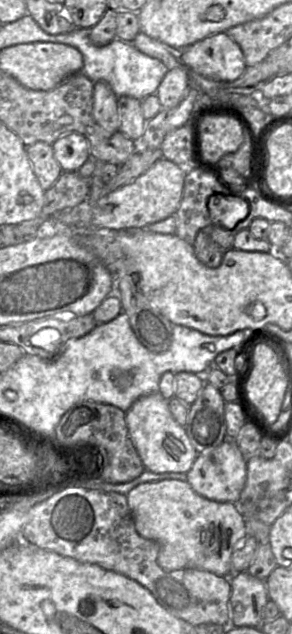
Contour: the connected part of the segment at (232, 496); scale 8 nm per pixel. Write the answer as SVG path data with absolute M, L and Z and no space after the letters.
M227 435L219 446L197 455L191 469L186 473L187 482L203 498L220 503L237 503L246 482L246 461L234 439Z

